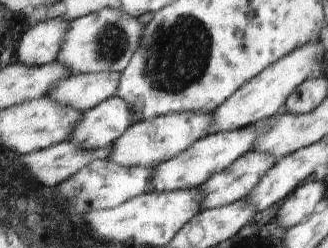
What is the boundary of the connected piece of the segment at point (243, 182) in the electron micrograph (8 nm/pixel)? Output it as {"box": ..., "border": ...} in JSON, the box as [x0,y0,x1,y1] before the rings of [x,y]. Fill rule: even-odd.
{"box":[198,151,276,210],"border":[[[249,151],[217,175],[198,186],[204,191],[203,210],[220,208],[243,199],[259,178],[276,162],[271,155]]]}

